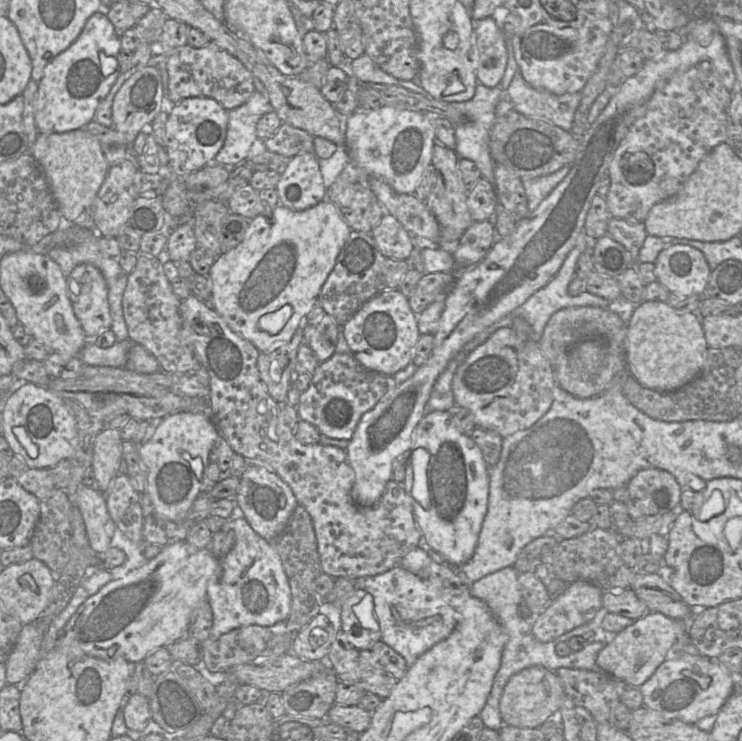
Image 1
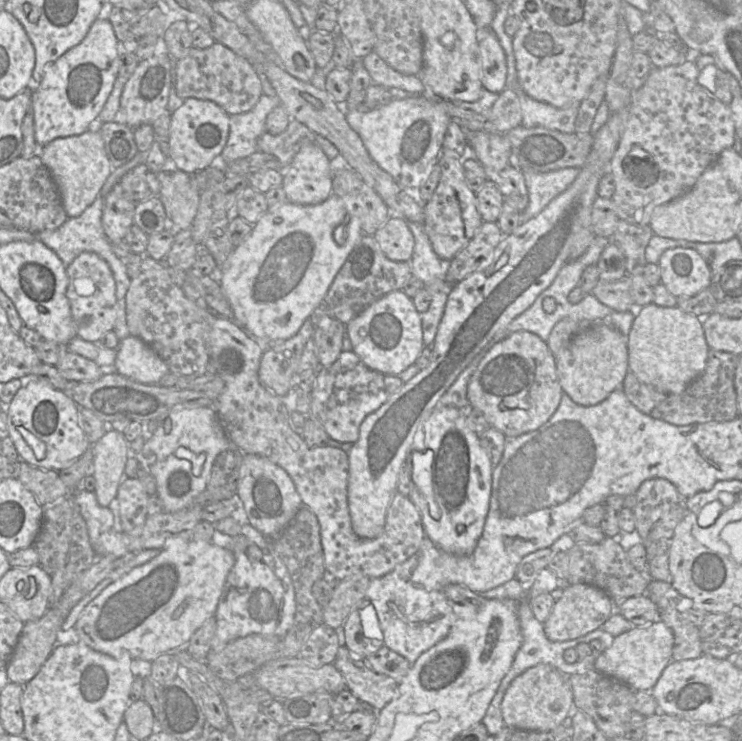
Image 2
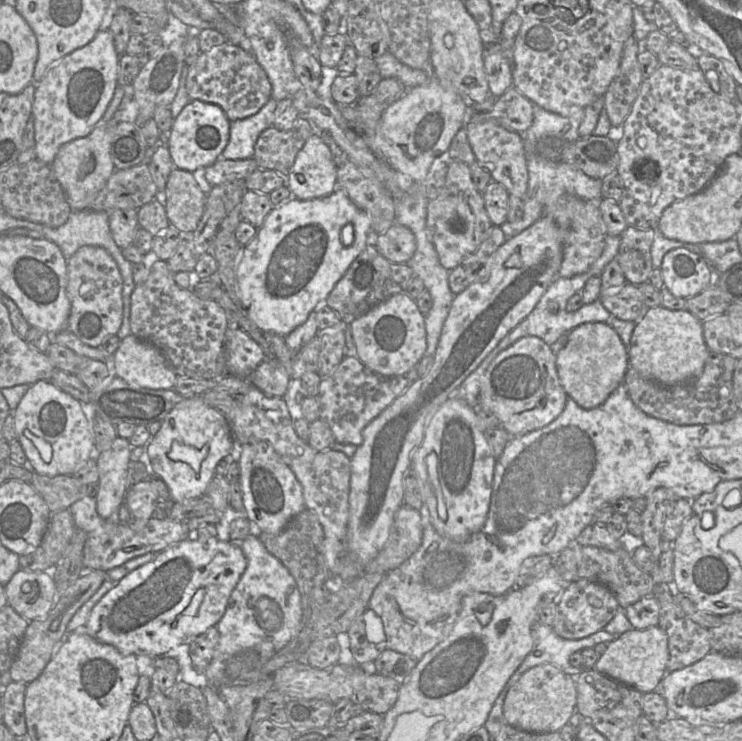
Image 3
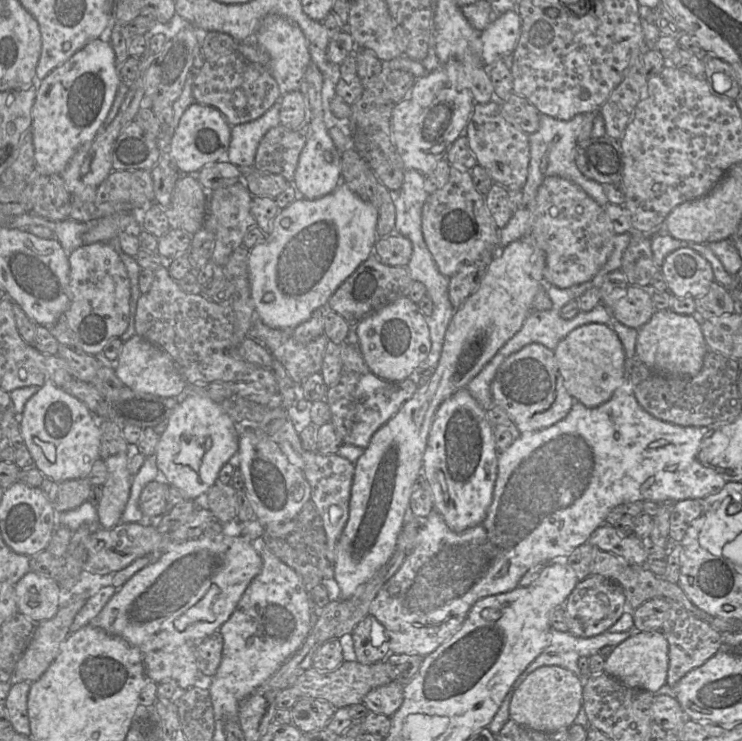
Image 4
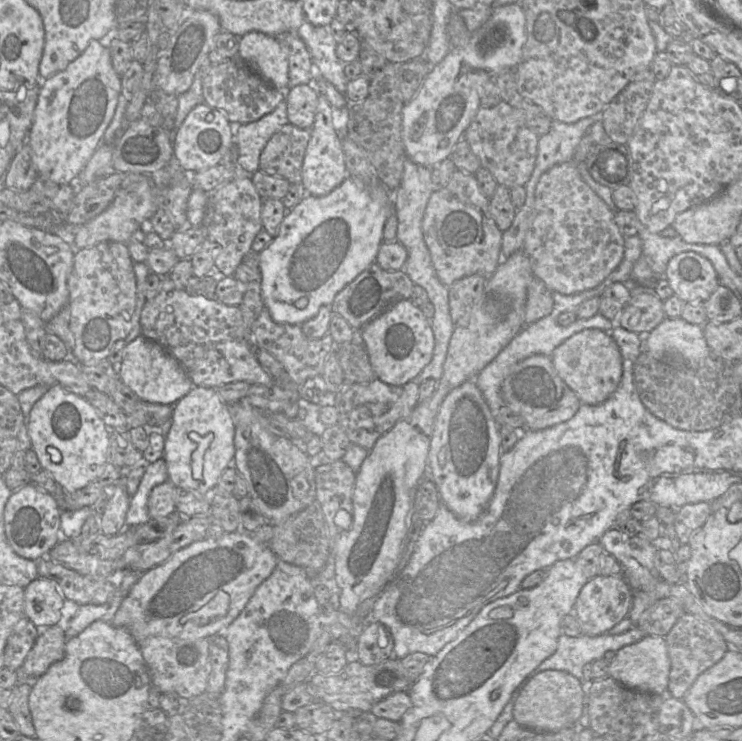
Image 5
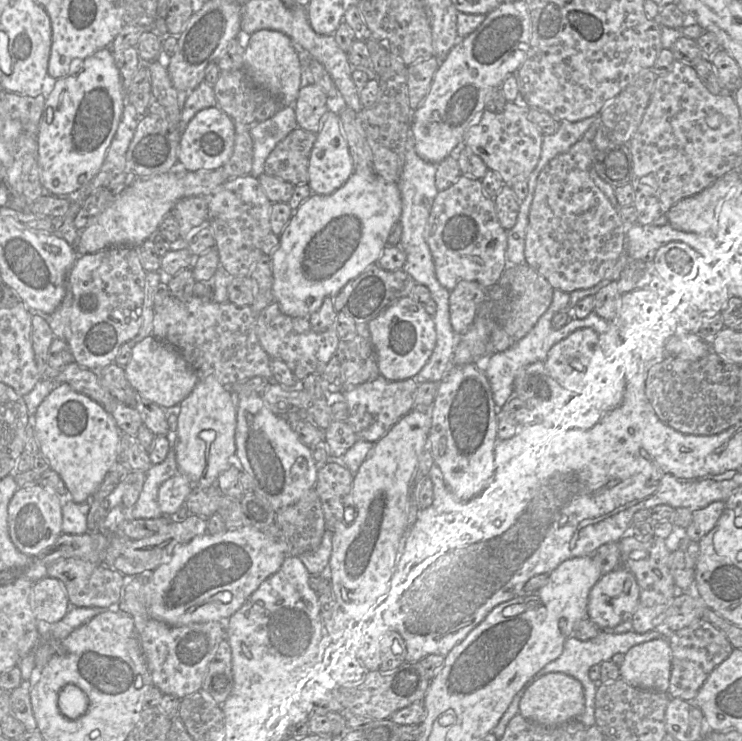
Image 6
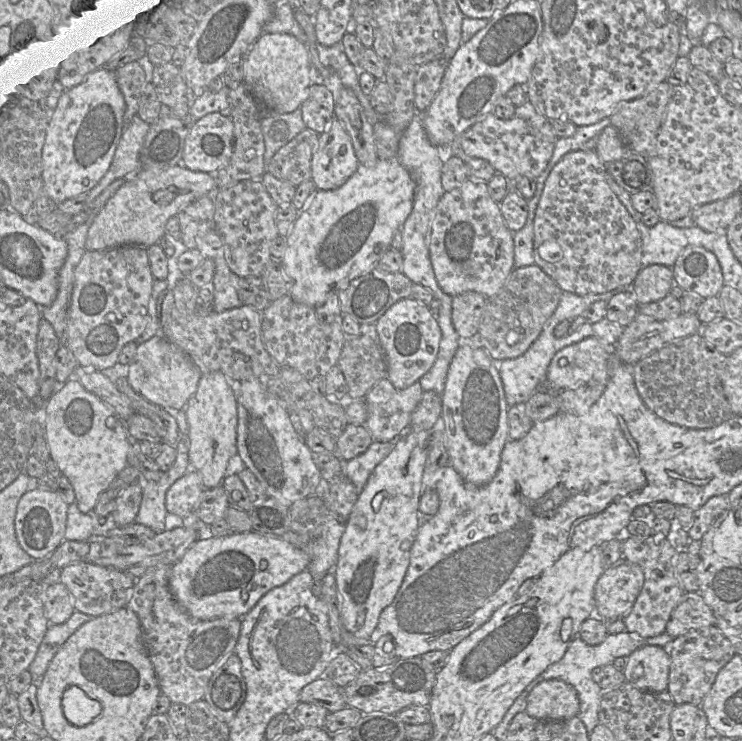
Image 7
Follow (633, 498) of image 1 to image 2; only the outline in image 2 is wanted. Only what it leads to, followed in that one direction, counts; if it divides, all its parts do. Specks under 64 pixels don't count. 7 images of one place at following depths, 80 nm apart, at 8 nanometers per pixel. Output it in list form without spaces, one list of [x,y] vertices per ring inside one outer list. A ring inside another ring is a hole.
[[[664,478],[645,480],[637,489],[636,505],[632,508],[636,530],[645,546],[647,560],[656,556],[656,542],[649,540],[649,533],[654,524],[672,506],[683,502],[676,486]]]

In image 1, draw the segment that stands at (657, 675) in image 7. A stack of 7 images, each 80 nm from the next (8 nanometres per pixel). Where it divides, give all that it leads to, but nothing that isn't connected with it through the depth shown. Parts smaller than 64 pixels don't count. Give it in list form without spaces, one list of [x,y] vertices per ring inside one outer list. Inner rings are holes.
[[[648,612],[606,644],[597,656],[598,669],[618,681],[638,688],[670,656],[671,647],[685,635],[687,622],[668,618],[661,613]]]

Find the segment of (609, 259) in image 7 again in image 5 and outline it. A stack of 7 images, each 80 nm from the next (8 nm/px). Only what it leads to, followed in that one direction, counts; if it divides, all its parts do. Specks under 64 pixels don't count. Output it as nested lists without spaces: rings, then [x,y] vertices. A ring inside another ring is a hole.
[[[586,132],[570,161],[542,174],[523,246],[534,276],[564,295],[597,287],[620,265],[624,255],[625,236],[616,224],[614,211],[583,180],[578,169],[593,144]]]

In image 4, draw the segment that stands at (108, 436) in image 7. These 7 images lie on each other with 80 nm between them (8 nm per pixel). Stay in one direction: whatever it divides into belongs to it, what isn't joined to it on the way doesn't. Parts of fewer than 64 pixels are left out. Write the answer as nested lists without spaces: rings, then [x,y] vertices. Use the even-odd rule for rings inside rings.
[[[45,383],[29,398],[21,414],[16,412],[24,443],[31,454],[35,467],[54,481],[84,479],[90,473],[94,462],[100,458],[99,419],[75,396],[53,383]]]

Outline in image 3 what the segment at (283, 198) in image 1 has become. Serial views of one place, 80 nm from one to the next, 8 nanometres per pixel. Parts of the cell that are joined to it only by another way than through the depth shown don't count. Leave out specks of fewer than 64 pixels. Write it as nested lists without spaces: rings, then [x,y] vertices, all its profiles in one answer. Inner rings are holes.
[[[316,134],[311,135],[296,156],[285,184],[292,193],[292,198],[312,200],[330,195],[337,188],[338,166],[329,147]]]

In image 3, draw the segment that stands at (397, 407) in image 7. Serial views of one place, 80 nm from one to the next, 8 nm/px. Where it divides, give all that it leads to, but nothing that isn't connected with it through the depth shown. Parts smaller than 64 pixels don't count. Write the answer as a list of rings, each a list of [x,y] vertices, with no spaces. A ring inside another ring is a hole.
[[[346,355],[337,368],[321,379],[318,399],[320,419],[330,426],[338,443],[359,446],[363,429],[411,384],[406,376],[385,377],[369,370],[356,356]]]

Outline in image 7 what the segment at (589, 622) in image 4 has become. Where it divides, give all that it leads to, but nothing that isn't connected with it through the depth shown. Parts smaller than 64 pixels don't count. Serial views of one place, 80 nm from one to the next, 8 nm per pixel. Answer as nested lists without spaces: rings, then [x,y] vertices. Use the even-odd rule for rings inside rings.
[[[621,560],[619,563],[606,567],[594,587],[595,614],[608,623],[624,618],[631,610],[644,583],[644,573],[637,564]]]

